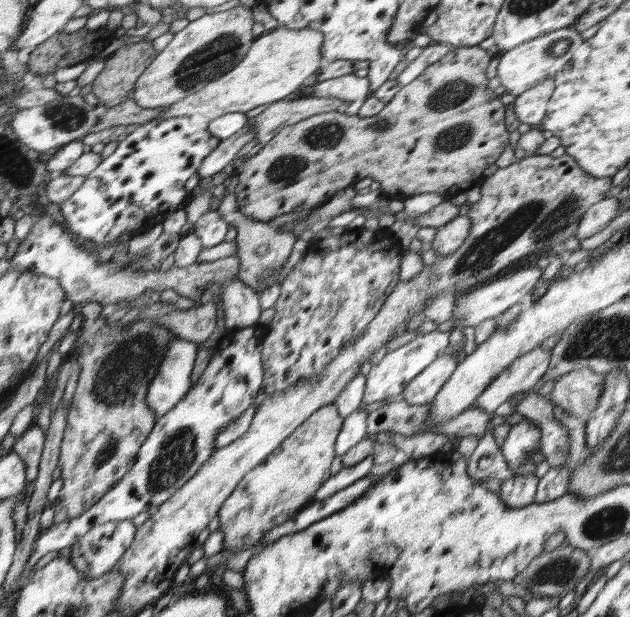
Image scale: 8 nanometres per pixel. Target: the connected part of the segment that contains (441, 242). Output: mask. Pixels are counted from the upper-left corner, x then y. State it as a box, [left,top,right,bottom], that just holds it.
[432,216,471,257]

